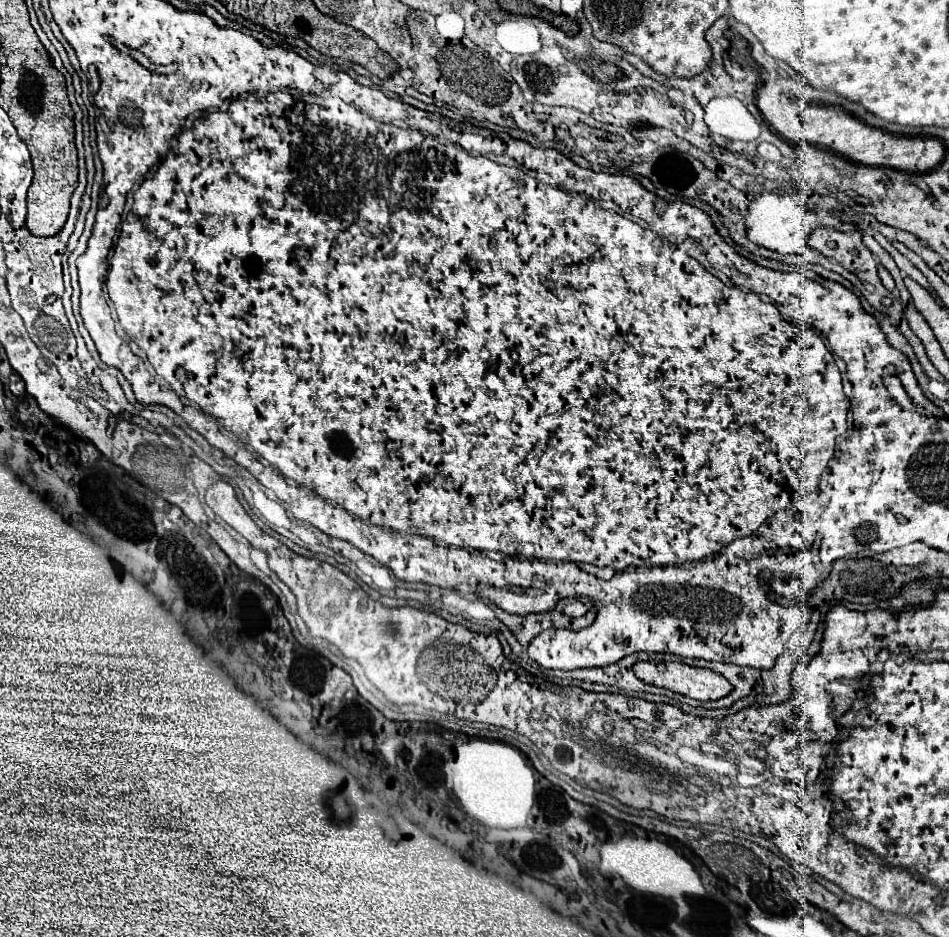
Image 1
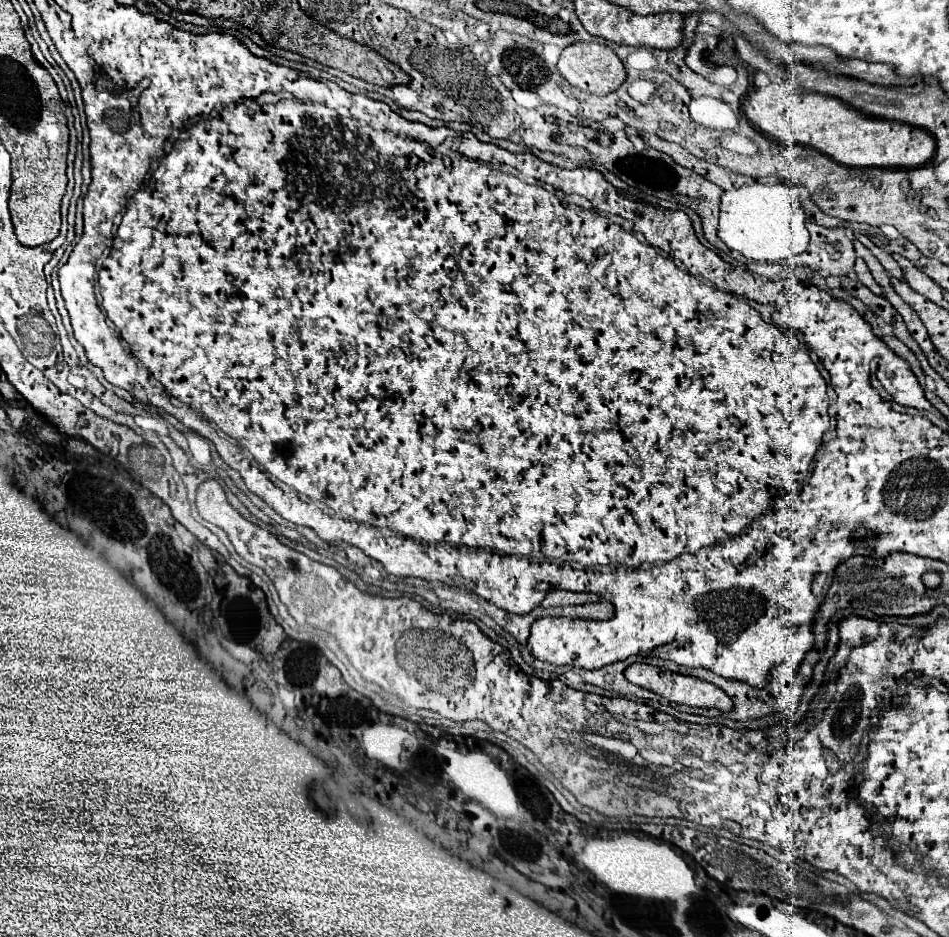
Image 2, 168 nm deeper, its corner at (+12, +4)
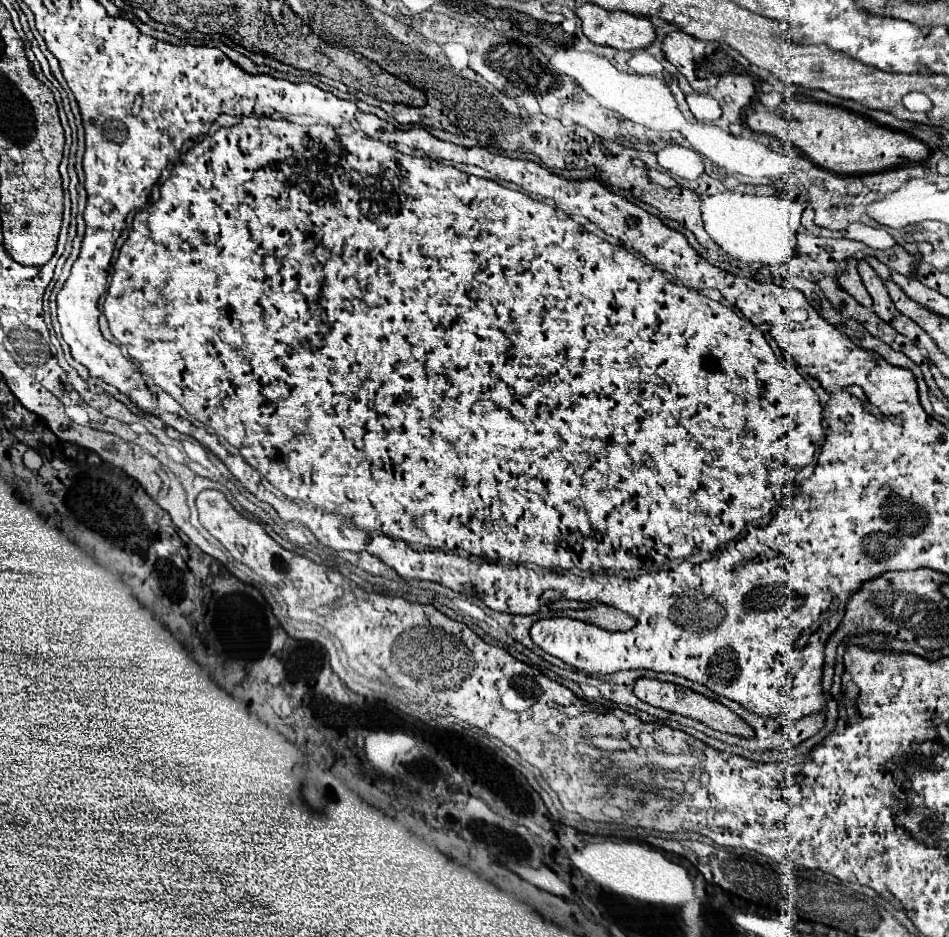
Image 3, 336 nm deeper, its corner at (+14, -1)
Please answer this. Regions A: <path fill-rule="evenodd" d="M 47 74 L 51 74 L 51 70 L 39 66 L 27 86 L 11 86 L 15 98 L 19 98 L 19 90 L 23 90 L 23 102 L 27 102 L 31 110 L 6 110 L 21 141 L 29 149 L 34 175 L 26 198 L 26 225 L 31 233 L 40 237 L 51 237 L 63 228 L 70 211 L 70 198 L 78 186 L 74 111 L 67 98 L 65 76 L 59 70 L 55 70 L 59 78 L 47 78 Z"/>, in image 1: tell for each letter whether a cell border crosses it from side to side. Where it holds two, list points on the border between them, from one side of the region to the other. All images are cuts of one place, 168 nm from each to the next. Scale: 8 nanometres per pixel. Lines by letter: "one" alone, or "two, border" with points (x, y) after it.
A: one

